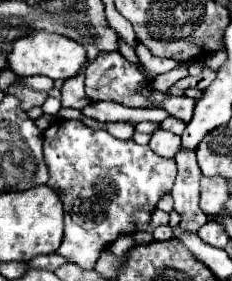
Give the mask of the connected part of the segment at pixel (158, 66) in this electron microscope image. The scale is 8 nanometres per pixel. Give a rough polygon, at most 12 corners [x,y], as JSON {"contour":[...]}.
{"contour":[[144,45],[136,47],[136,55],[154,73],[168,73],[188,67],[174,59],[154,57]]}

